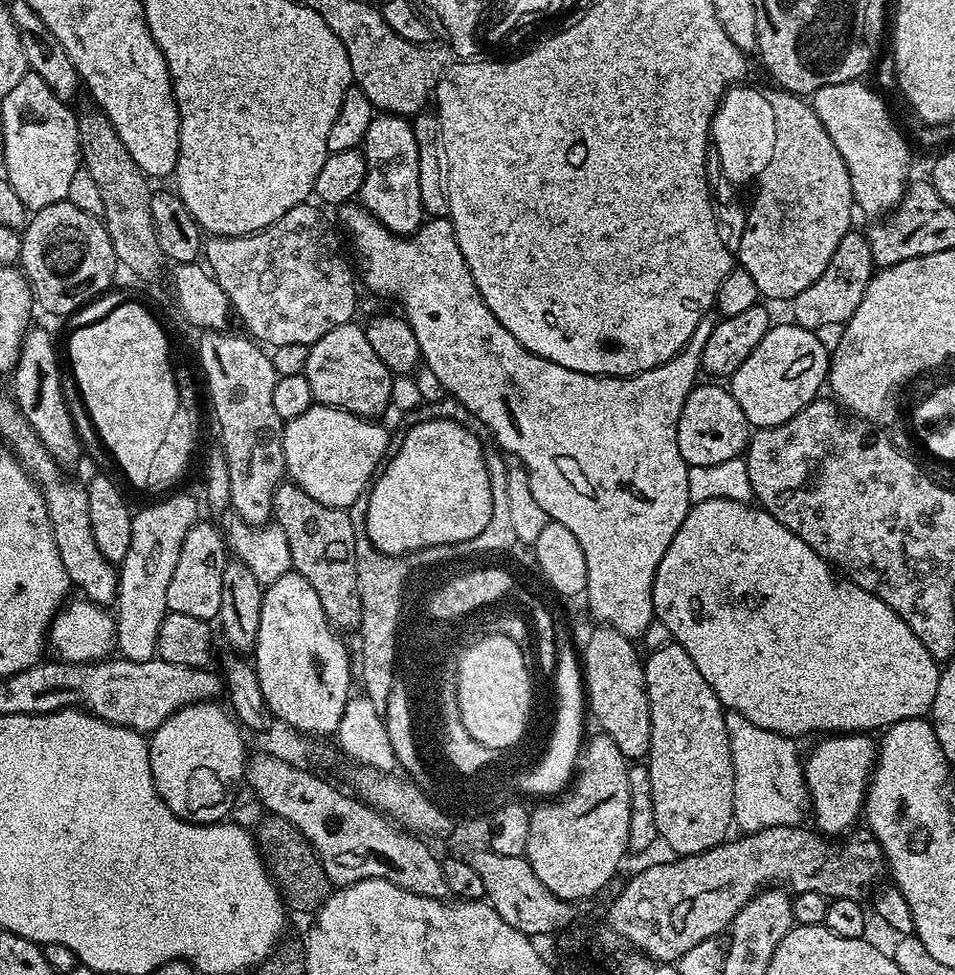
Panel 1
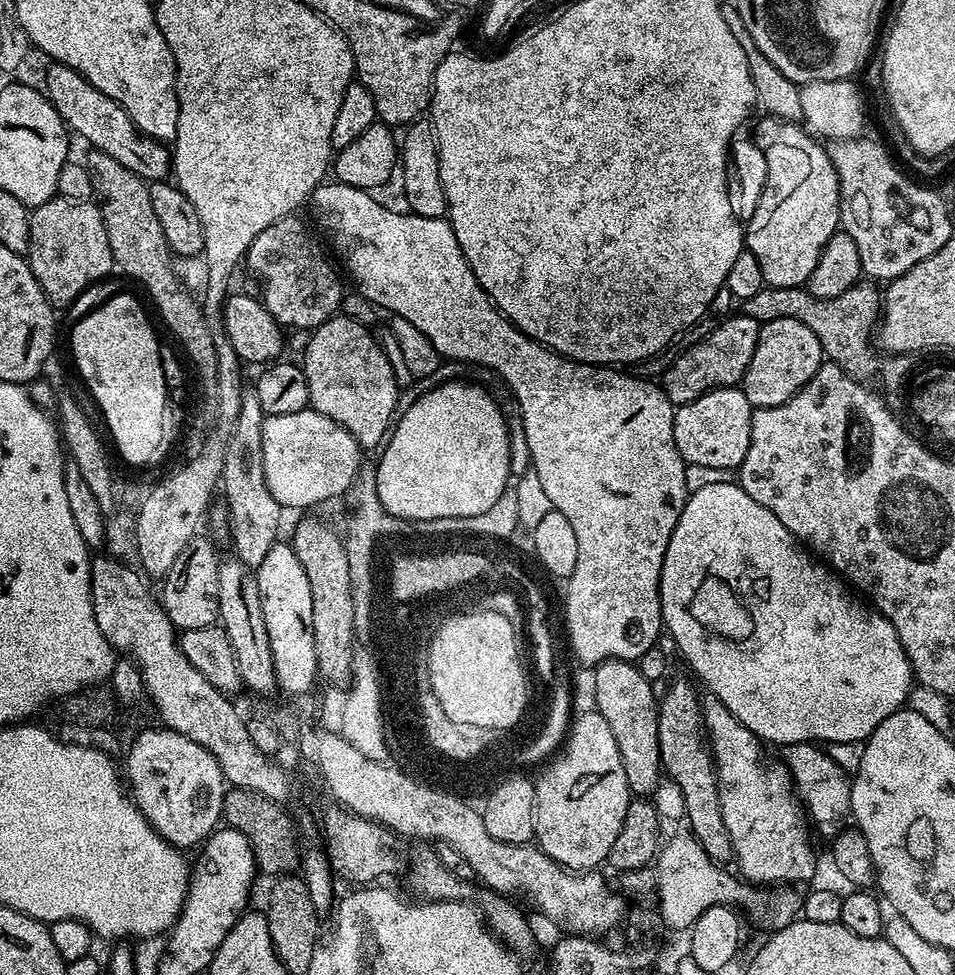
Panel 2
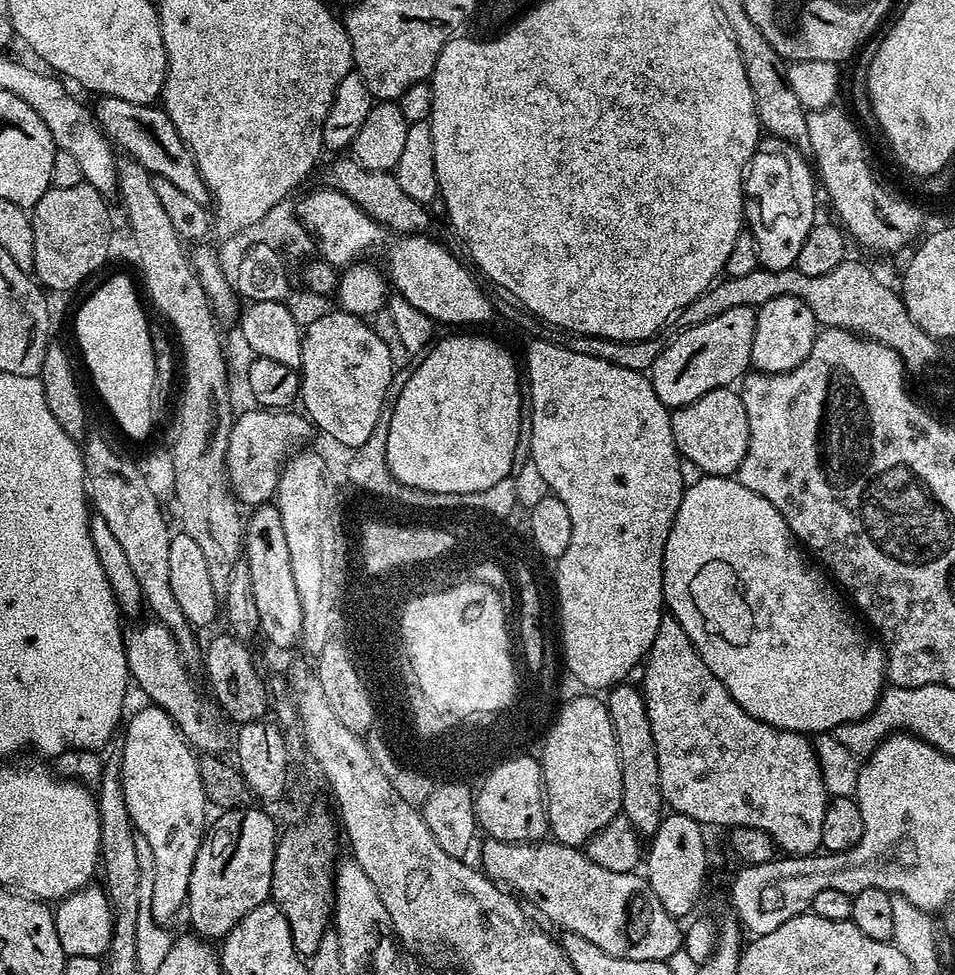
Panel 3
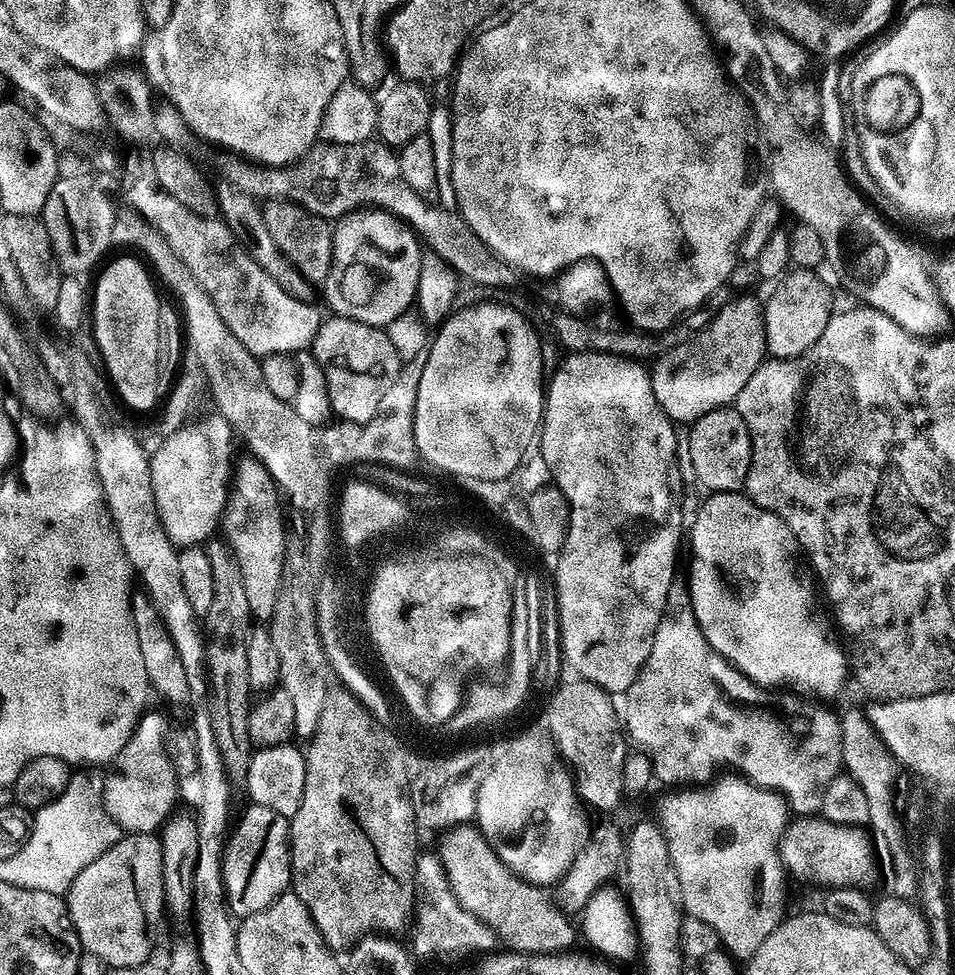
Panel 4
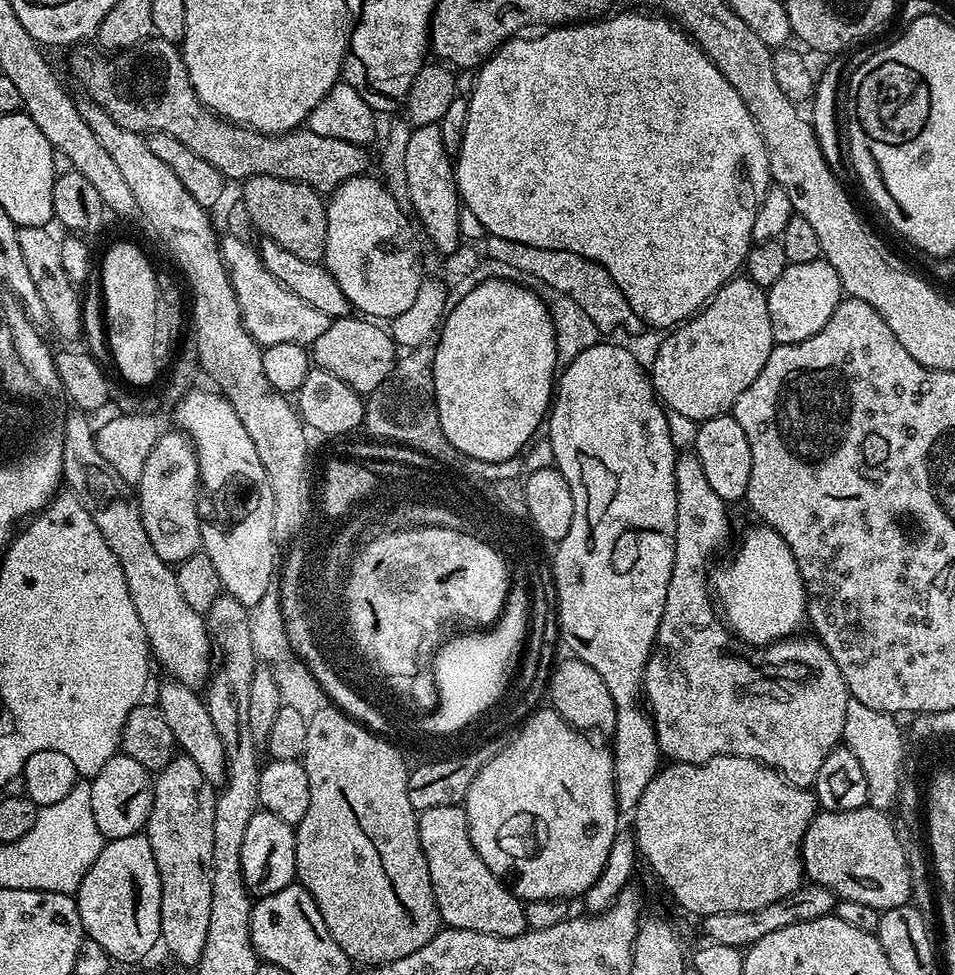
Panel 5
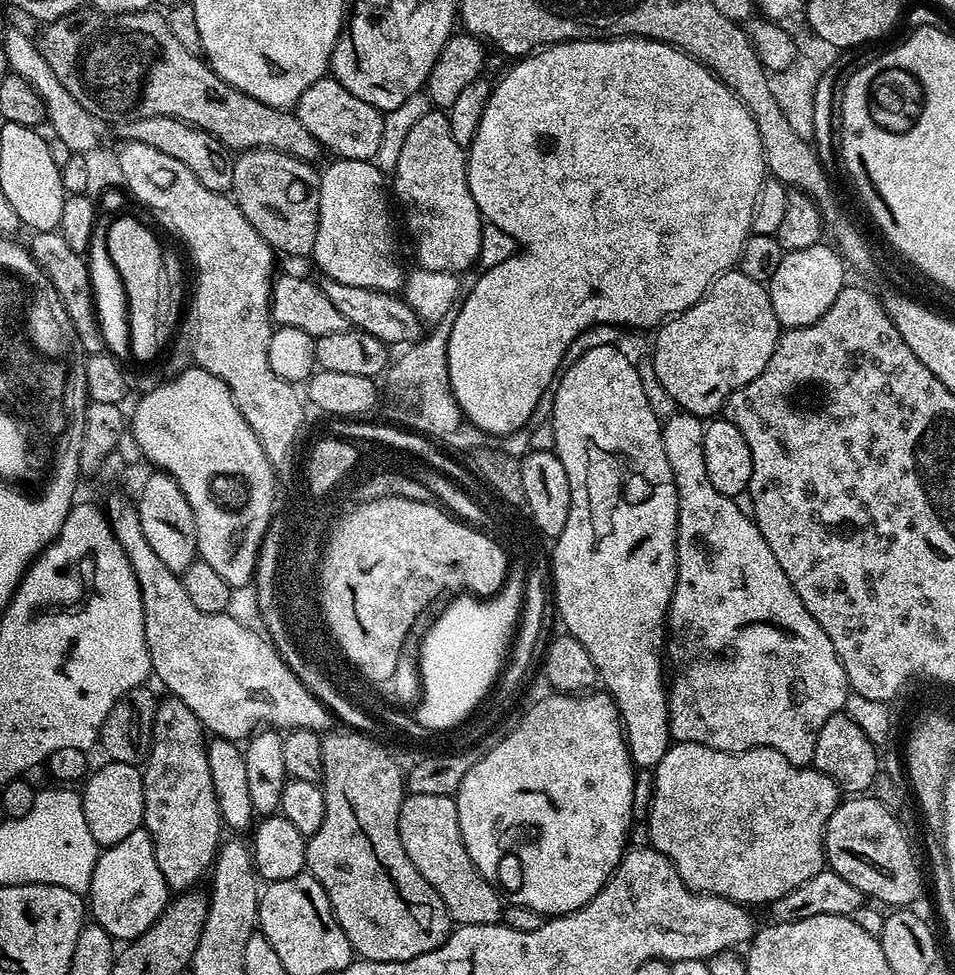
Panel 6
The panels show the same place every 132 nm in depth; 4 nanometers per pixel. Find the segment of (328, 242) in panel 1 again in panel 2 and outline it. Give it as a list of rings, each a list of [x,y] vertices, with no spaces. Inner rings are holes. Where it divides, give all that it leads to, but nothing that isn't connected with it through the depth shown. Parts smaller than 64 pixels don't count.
[[[296,214],[283,216],[278,222],[274,222],[274,226],[266,226],[266,230],[262,230],[262,234],[258,234],[258,238],[254,238],[248,248],[246,268],[248,264],[249,270],[264,283],[264,305],[281,326],[288,330],[311,330],[325,324],[341,311],[346,289],[340,285],[327,254],[320,249],[320,244],[312,237],[311,230],[298,217]]]

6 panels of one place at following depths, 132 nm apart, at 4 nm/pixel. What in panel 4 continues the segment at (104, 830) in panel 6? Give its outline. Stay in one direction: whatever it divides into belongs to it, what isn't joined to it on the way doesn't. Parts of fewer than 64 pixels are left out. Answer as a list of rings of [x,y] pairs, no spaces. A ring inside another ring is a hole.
[[[145,711],[136,721],[120,753],[110,762],[104,776],[105,808],[125,833],[155,833],[163,829],[173,815],[176,800],[178,804],[178,777],[168,760],[166,747],[169,731],[170,725],[162,713]]]

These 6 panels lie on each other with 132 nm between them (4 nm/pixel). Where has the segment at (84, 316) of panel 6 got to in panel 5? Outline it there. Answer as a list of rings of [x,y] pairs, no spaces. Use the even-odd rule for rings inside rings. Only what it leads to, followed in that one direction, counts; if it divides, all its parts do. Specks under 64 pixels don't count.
[[[52,224],[18,228],[18,246],[22,246],[22,259],[26,261],[26,270],[38,290],[38,298],[42,298],[46,311],[50,314],[51,331],[57,332],[64,340],[79,341],[83,333],[82,296],[77,285],[66,278],[66,270],[62,266],[61,239],[61,229]]]

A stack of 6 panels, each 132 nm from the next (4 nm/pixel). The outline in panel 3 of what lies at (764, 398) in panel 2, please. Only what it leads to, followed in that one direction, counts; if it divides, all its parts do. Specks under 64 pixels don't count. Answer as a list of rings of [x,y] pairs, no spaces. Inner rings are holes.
[[[776,297],[756,308],[756,333],[751,367],[757,372],[790,372],[810,354],[818,335],[818,323],[810,306],[797,297]]]

